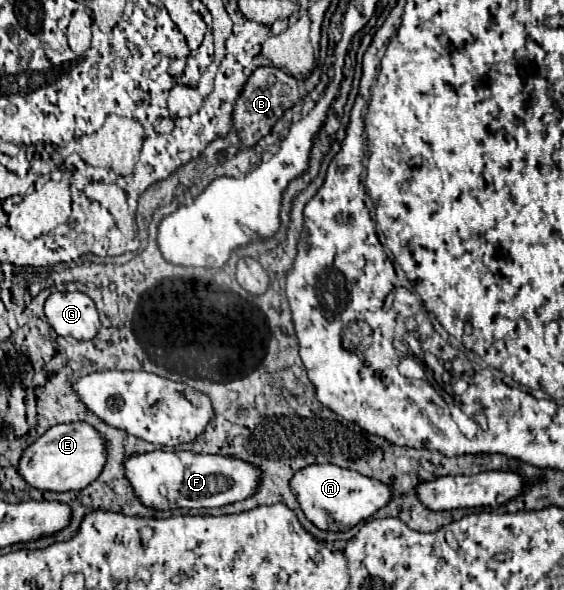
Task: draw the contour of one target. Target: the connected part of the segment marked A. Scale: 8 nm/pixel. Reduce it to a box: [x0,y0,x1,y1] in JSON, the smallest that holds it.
[290,464,392,532]

